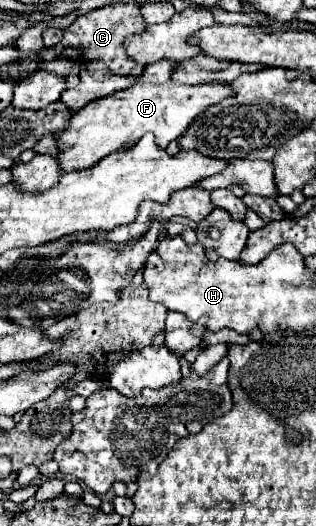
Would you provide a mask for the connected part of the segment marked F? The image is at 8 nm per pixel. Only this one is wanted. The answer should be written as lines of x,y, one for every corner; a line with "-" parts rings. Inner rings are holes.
169,80
165,84
135,84
127,90
93,100
81,110
73,112
67,128
55,134
55,158
61,164
61,174
91,168
105,156
123,150
123,146
133,146
147,132
155,134
159,148
167,148
169,142
183,134
201,112
213,104
219,104
231,94
231,88
225,84
185,86

